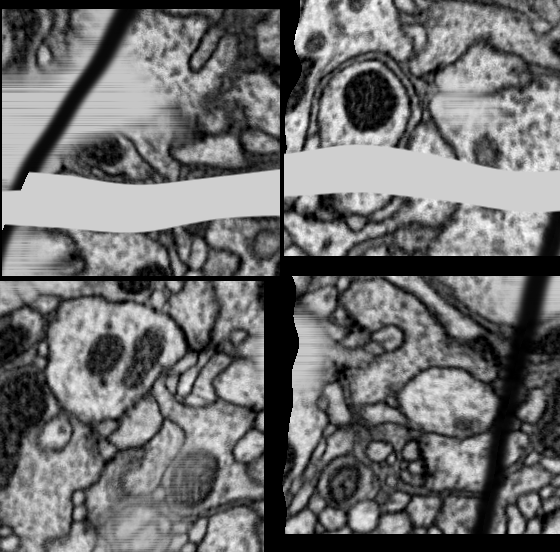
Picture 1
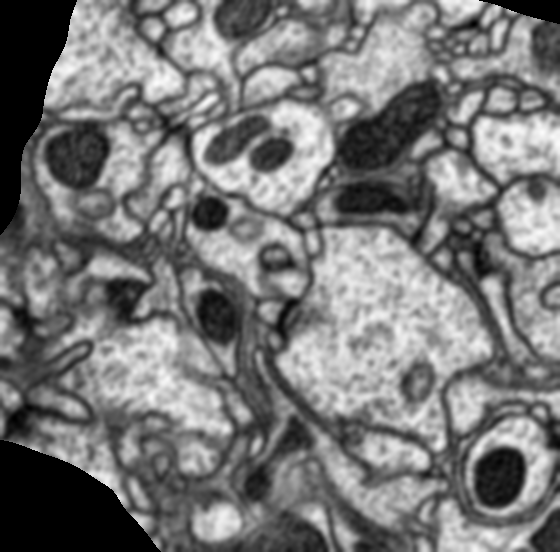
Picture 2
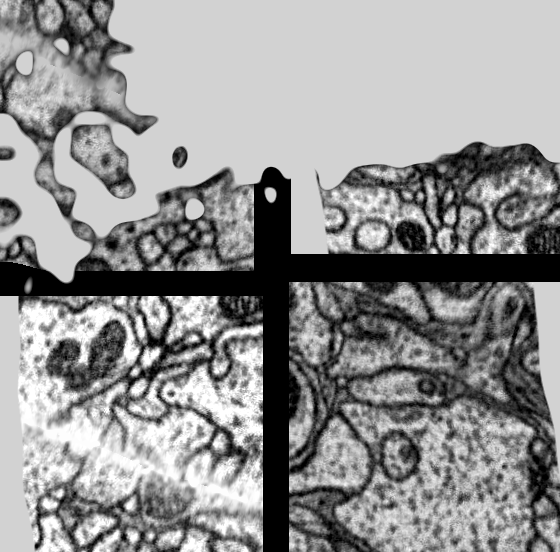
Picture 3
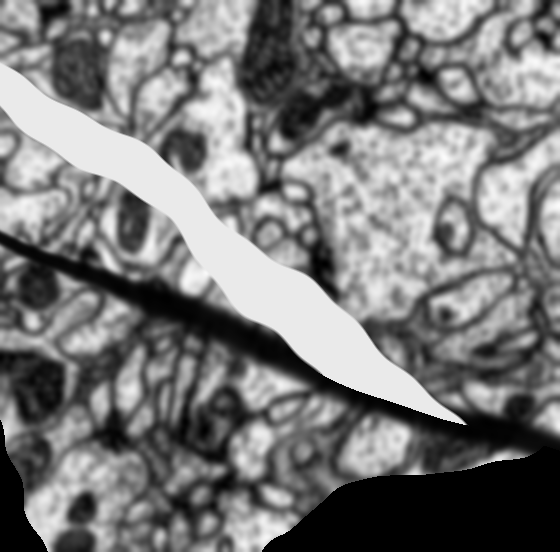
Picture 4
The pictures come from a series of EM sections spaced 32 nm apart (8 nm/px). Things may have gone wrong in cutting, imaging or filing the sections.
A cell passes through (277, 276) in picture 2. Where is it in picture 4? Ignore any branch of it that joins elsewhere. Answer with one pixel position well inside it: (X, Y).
(310, 235)

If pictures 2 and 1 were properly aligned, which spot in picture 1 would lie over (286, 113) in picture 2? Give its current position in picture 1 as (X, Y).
(109, 402)

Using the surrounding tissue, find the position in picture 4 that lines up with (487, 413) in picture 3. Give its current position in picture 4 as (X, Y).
(382, 314)

